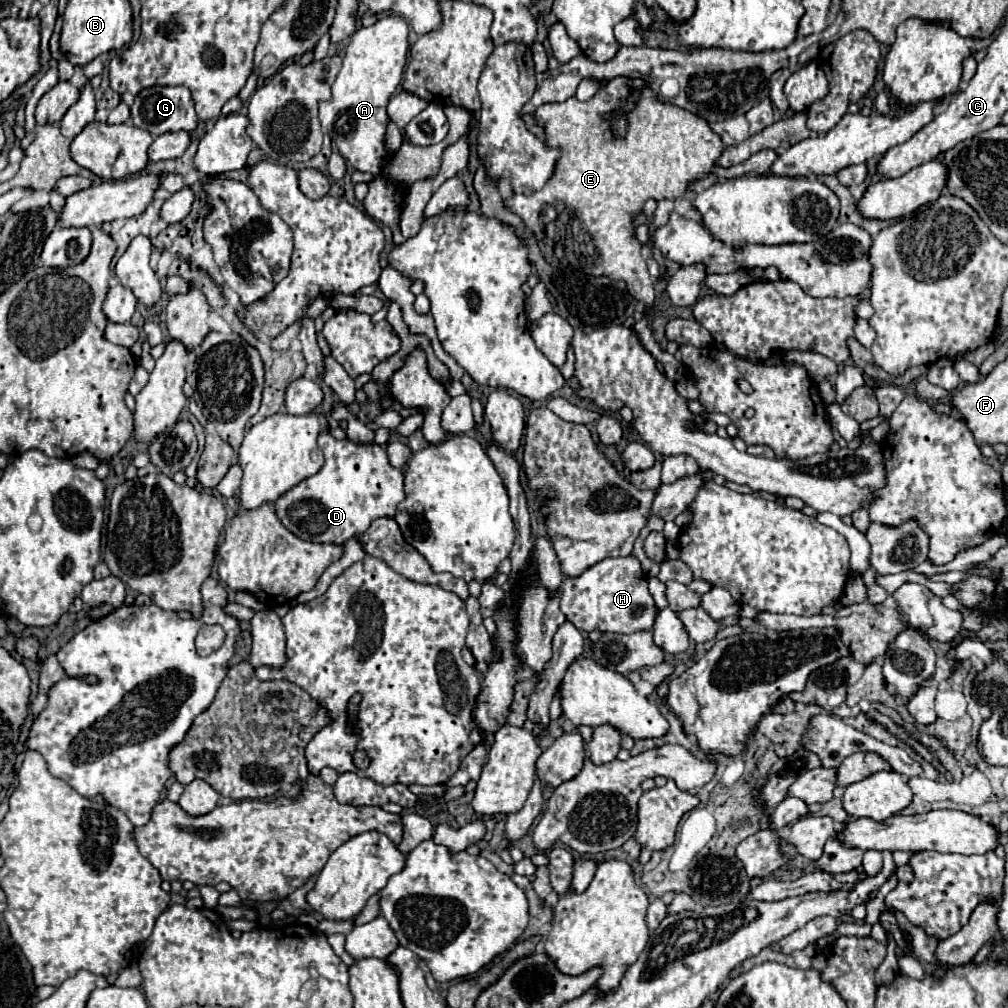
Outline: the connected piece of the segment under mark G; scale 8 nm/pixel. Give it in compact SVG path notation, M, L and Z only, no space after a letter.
M186 86L144 88L134 98L134 104L130 106L130 112L132 112L134 126L148 130L152 136L160 136L160 134L166 134L166 132L178 132L178 130L192 132L198 124L198 118L196 118L196 112L194 112L194 100L192 100L190 90Z

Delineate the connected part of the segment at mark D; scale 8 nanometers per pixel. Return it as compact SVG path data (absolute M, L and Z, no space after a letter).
M322 432L318 436L318 448L324 454L322 470L302 480L298 486L294 486L284 496L280 496L274 504L276 516L294 536L310 542L322 542L322 544L344 544L352 536L366 532L372 520L396 514L396 506L404 500L404 474L402 470L396 470L390 466L386 450L382 446L354 444L348 438L334 440L328 432Z

